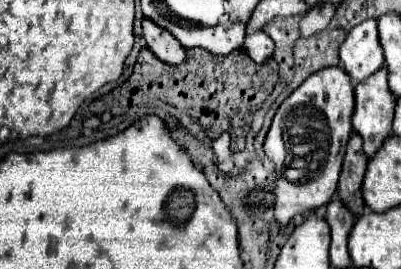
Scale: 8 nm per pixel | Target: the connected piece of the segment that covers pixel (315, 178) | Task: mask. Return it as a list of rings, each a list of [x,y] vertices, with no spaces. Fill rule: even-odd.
[[[322,68],[314,72],[292,96],[288,96],[274,114],[272,126],[264,140],[264,152],[276,166],[276,180],[274,180],[274,218],[280,228],[286,228],[294,216],[312,214],[316,208],[328,204],[338,188],[338,176],[342,170],[344,146],[352,134],[350,116],[354,112],[354,88],[350,84],[348,74],[342,68]]]

